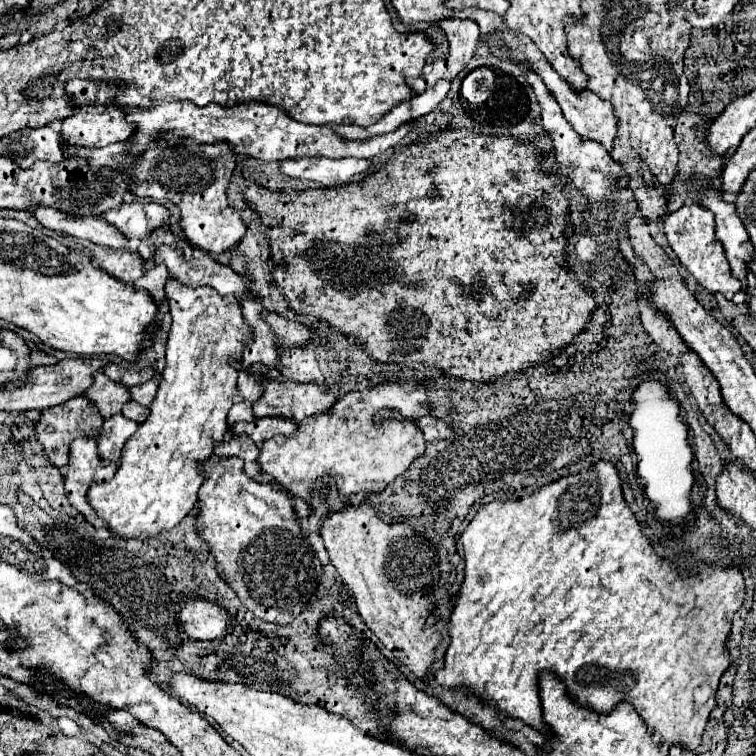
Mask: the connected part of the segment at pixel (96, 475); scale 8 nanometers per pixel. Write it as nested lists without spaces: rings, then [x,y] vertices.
[[[78,437],[70,443],[70,463],[64,471],[66,497],[70,505],[78,509],[94,527],[106,527],[106,523],[98,523],[98,517],[90,511],[90,505],[86,503],[86,491],[94,481],[110,481],[116,467],[118,465],[114,461],[104,461],[98,455],[94,437]]]

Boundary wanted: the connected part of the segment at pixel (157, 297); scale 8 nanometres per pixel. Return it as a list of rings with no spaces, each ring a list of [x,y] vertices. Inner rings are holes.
[[[154,265],[152,269],[148,269],[136,283],[136,289],[144,289],[150,293],[150,297],[154,299],[154,303],[160,307],[162,299],[164,299],[164,285],[168,279],[168,271],[164,265]]]

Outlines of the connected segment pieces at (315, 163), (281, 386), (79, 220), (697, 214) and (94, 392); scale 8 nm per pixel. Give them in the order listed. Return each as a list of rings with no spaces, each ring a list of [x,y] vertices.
[[[302,157],[290,159],[280,163],[282,173],[296,177],[296,179],[310,179],[318,181],[324,187],[336,187],[338,183],[344,185],[354,175],[362,175],[372,167],[370,159],[322,159],[322,157]]]
[[[262,379],[262,395],[252,405],[252,409],[254,409],[256,417],[264,417],[264,415],[288,415],[290,417],[290,413],[292,413],[292,419],[296,423],[300,423],[306,417],[330,411],[330,407],[340,397],[340,387],[342,387],[340,381],[332,381],[328,385],[322,385],[322,383],[316,383],[316,381],[312,381],[312,383],[294,383],[294,381]]]
[[[38,207],[34,211],[36,219],[54,231],[60,231],[64,235],[72,235],[78,239],[88,239],[92,243],[110,247],[114,251],[126,251],[126,237],[104,219],[94,217],[72,217],[60,211],[54,211],[52,207]]]
[[[698,203],[682,205],[678,211],[670,213],[664,221],[664,235],[676,253],[678,261],[692,273],[692,277],[710,293],[722,293],[726,299],[732,299],[734,293],[742,289],[742,283],[732,275],[728,259],[724,255],[722,243],[716,239],[716,225],[710,211]]]
[[[102,371],[94,375],[94,383],[86,389],[86,395],[94,401],[104,419],[120,413],[122,405],[130,401],[130,389],[120,381],[108,379]]]

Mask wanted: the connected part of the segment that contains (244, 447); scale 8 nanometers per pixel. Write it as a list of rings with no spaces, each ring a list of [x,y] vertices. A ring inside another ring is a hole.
[[[240,433],[240,435],[228,435],[224,441],[220,441],[214,447],[214,455],[218,457],[240,457],[244,461],[244,473],[248,477],[254,477],[260,473],[260,467],[256,463],[258,459],[258,447],[252,443],[250,435]]]

